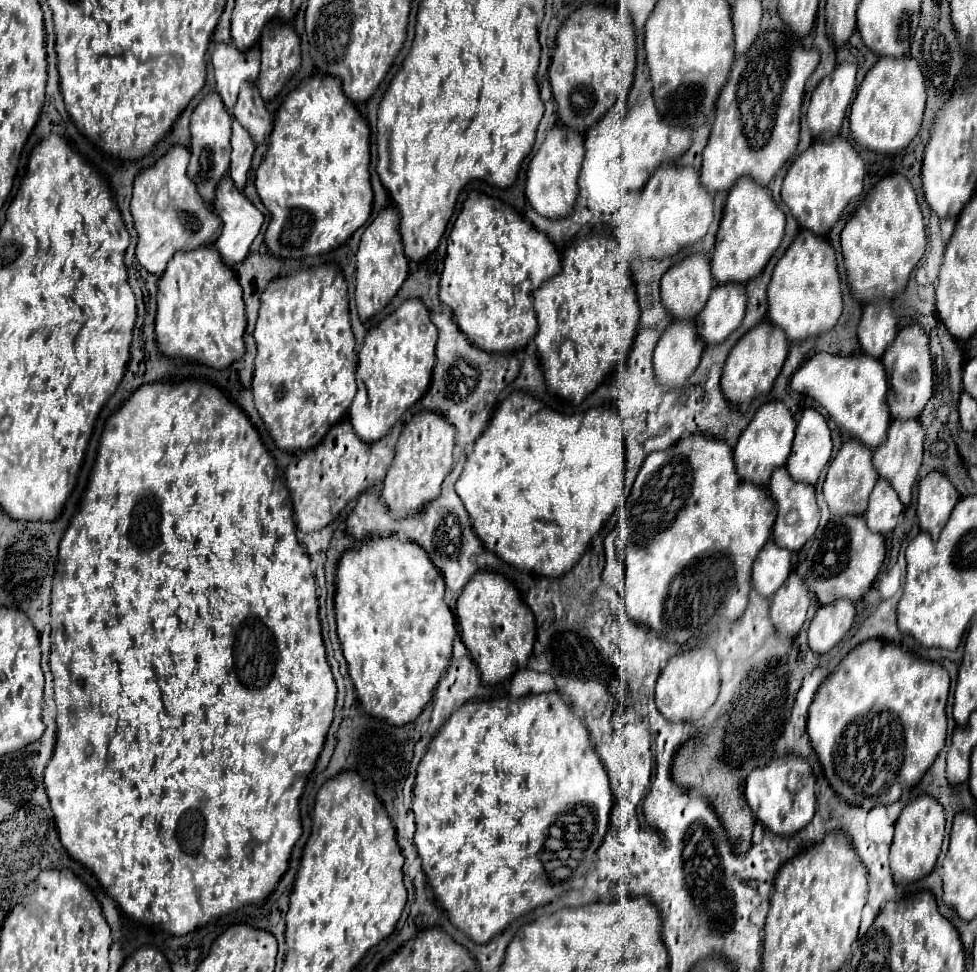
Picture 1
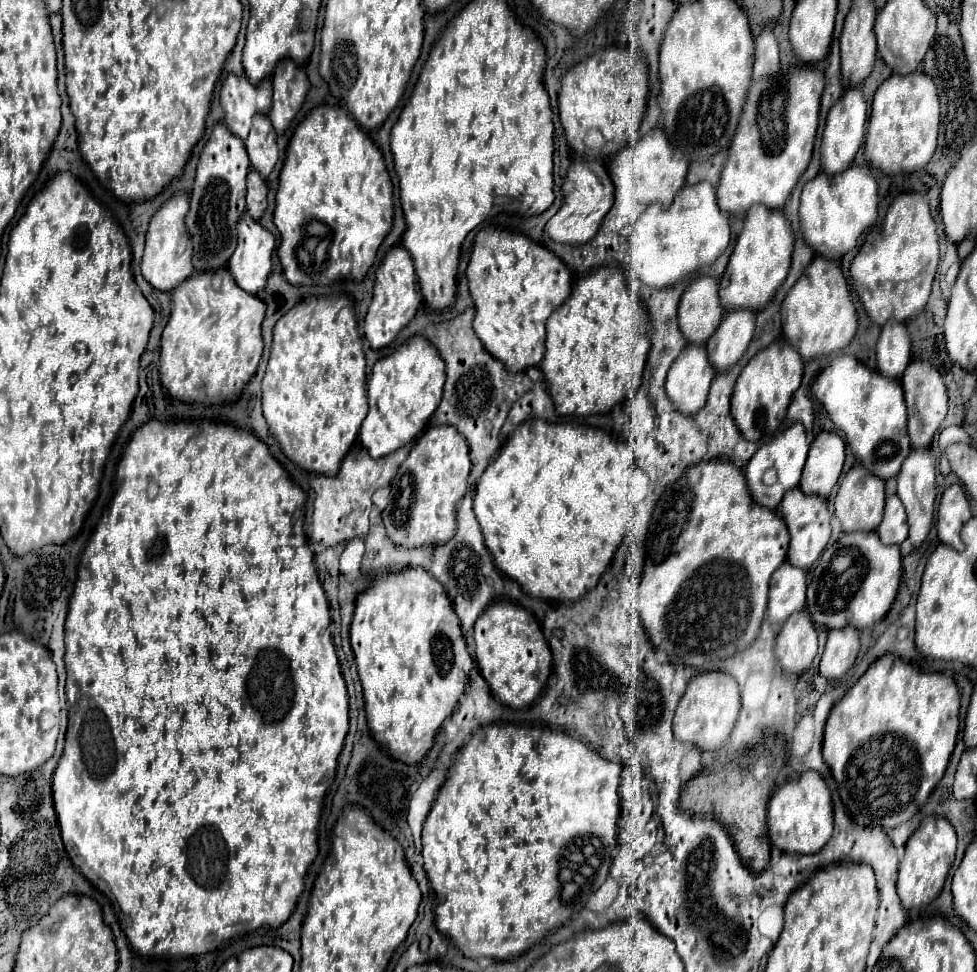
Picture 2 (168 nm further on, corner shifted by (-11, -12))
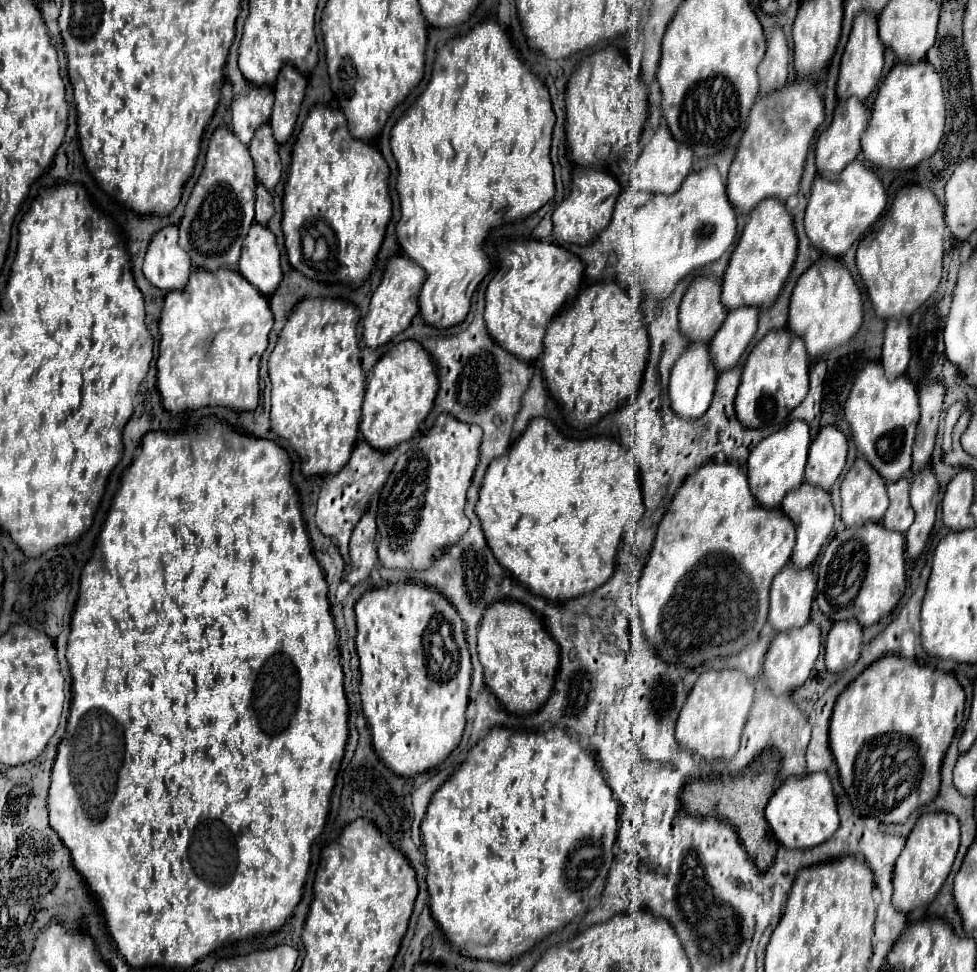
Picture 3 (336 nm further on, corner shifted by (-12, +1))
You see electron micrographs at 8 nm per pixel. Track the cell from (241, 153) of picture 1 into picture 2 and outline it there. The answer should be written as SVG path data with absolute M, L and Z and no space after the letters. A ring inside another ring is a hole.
M251 167L247 175L247 213L259 219L267 207L267 185L261 175Z

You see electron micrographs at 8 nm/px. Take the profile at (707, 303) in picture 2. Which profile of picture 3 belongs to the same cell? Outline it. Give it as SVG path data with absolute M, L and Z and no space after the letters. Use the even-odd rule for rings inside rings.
M698 276L680 304L680 332L690 342L710 344L726 314L720 302L720 282L714 276Z

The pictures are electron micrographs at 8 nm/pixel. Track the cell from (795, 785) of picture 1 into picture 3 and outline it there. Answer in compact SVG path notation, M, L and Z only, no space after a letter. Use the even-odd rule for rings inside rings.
M806 774L806 778L788 778L770 798L766 820L784 848L814 848L826 842L838 828L836 796L826 774Z

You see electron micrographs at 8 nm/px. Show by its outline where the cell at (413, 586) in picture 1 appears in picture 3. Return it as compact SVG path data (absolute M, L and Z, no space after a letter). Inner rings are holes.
M402 582L400 586L382 586L382 588L370 590L356 602L354 610L356 610L356 624L358 624L356 650L360 656L360 698L362 698L364 716L368 720L368 726L372 732L372 746L374 746L378 758L398 776L416 776L416 774L428 772L428 770L436 768L438 764L442 764L450 756L450 752L460 744L464 726L466 726L466 706L470 702L472 662L470 662L468 644L464 640L464 622L458 616L458 612L454 610L454 606L450 606L450 602L446 602L446 598L442 598L442 594L438 594L436 590L418 586L414 582Z

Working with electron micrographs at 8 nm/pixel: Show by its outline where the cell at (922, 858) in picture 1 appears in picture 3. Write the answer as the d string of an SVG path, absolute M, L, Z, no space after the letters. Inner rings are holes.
M930 812L918 818L908 842L894 866L894 896L892 904L900 912L912 912L918 906L930 904L948 878L960 842L960 826L952 814Z

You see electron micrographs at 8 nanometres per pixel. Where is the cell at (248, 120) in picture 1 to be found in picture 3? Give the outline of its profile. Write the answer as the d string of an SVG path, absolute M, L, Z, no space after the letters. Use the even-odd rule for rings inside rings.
M262 124L254 136L254 140L248 146L250 156L254 160L254 176L256 182L264 184L266 190L274 190L280 182L280 156L278 156L278 144L274 142L270 134L270 126Z

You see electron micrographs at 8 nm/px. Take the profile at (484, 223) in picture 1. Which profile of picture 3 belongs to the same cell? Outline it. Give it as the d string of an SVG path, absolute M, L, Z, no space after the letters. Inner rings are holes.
M538 240L512 242L498 256L498 272L486 290L486 326L504 350L518 360L534 362L542 354L542 338L550 320L578 296L584 264L570 250Z

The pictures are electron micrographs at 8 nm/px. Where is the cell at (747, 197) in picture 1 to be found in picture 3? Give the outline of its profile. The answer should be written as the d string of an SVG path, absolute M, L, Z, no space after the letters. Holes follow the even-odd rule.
M774 198L760 202L750 214L750 222L744 226L744 232L732 252L730 264L722 280L722 304L728 310L742 306L772 306L794 266L798 250L798 236L794 222L784 202Z

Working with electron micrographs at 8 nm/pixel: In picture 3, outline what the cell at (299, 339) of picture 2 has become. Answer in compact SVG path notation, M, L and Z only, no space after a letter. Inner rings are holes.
M306 298L298 304L298 310L290 314L286 330L278 338L278 346L270 354L268 370L272 380L272 432L286 438L300 456L300 468L306 478L338 474L356 446L358 424L364 400L364 372L360 366L358 350L358 320L360 310L346 300L336 298Z

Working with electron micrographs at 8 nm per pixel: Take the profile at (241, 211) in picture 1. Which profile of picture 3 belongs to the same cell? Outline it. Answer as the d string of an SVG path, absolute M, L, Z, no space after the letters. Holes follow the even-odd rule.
M254 224L250 228L238 270L254 288L260 290L262 296L272 296L280 286L280 250L276 246L274 234L266 226Z

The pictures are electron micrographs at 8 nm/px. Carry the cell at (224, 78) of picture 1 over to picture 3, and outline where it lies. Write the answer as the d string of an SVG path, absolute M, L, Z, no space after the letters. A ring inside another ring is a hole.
M250 86L246 96L238 96L232 102L232 132L242 144L250 144L254 132L270 120L274 92L268 86Z

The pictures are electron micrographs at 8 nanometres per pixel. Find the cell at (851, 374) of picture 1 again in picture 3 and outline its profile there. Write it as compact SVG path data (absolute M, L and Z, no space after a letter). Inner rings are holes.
M868 362L862 368L862 374L858 374L858 378L854 380L850 398L846 400L846 420L850 424L852 436L854 436L854 444L858 448L858 452L878 470L878 474L886 480L886 482L896 482L898 478L902 478L910 466L912 466L912 444L914 444L914 434L916 434L916 424L920 420L920 406L918 406L918 392L916 386L906 378L896 378L896 380L888 380L884 376L882 364L880 362Z

